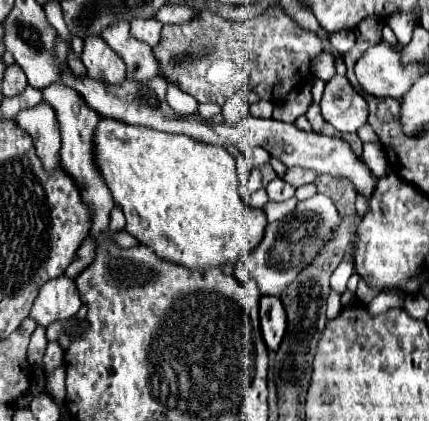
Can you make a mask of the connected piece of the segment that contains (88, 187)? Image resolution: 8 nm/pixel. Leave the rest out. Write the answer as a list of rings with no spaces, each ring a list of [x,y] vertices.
[[[49,85],[42,91],[42,94],[43,100],[54,109],[58,123],[60,123],[62,169],[78,185],[78,189],[82,193],[82,201],[86,203],[86,207],[94,209],[94,203],[98,203],[98,193],[106,193],[106,185],[102,185],[102,181],[98,181],[98,173],[94,173],[94,163],[90,161],[90,129],[94,129],[94,125],[98,125],[98,121],[102,117],[98,117],[98,113],[94,113],[94,109],[86,107],[82,97],[78,97],[78,93],[74,93],[74,89],[66,89],[64,85]]]

